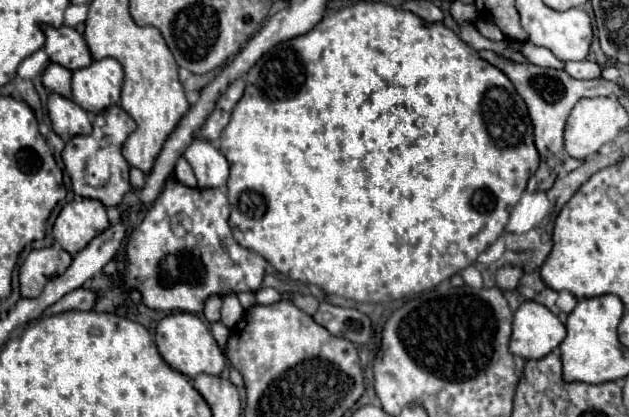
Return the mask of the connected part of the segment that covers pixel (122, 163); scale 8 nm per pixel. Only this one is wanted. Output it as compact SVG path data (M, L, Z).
M117 105L97 113L93 121L93 133L91 135L77 135L73 137L65 149L63 149L63 163L65 171L71 177L73 191L81 197L97 199L105 207L119 205L123 195L129 191L129 165L121 155L123 143L129 137L129 133L135 131L135 121Z

